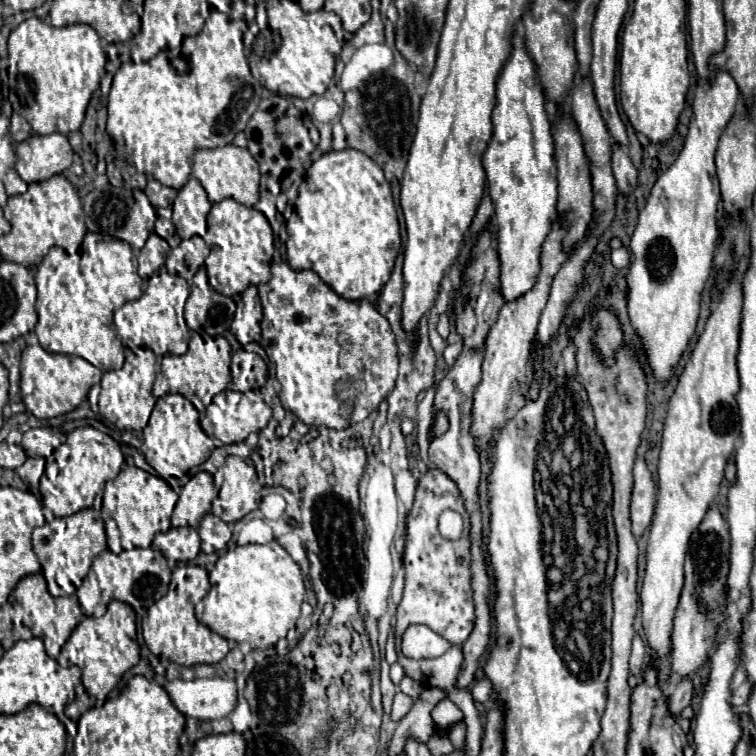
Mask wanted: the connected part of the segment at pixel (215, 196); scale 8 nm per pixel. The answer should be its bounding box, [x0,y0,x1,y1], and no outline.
[192,144,260,206]

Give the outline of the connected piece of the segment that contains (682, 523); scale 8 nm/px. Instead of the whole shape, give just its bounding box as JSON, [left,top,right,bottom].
[640,278,740,690]

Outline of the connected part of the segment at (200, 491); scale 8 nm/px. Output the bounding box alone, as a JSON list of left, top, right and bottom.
[172,472,216,528]

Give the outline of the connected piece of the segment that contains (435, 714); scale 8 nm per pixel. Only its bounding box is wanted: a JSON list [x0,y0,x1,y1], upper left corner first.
[432,698,464,732]

